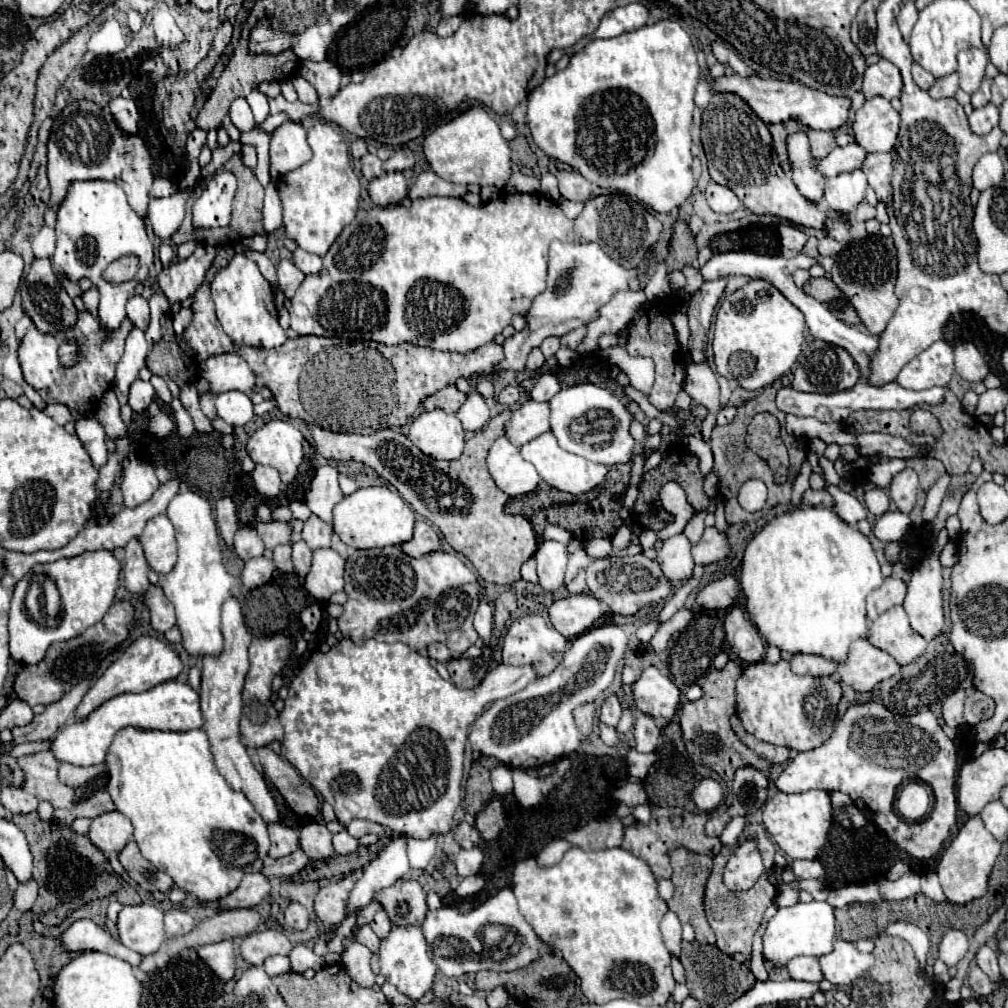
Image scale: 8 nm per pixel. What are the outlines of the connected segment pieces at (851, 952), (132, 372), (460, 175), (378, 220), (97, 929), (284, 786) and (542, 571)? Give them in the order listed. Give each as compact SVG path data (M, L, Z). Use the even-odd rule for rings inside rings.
M837 940L833 952L821 956L819 964L823 968L825 980L835 986L847 986L873 966L873 954L861 954L853 942Z
M133 328L125 342L125 354L117 364L117 374L113 380L113 390L121 404L127 404L129 386L139 378L139 370L145 366L147 352L149 344L145 340L145 334L139 328Z
M469 108L451 122L435 128L423 142L423 152L433 172L447 182L503 188L511 176L511 148L499 132L499 124L485 108Z
M507 194L507 198L499 198L495 202L487 202L481 206L471 206L461 198L419 198L413 202L413 206L389 206L389 208L371 208L371 210L357 210L355 220L343 228L339 238L333 242L329 252L323 256L323 270L315 276L305 276L303 284L295 292L295 296L289 302L289 314L291 314L291 328L305 336L327 336L327 338L343 338L343 340L373 340L383 342L387 346L397 344L415 344L415 346L429 346L441 352L457 352L467 354L475 352L475 348L481 348L483 344L489 344L495 340L497 334L503 332L505 326L511 324L513 316L527 316L533 298L543 292L545 280L547 280L547 250L551 240L563 240L573 242L573 220L569 220L559 204L553 200L547 200L543 194Z
M77 920L61 934L61 946L67 952L83 952L83 950L101 950L121 960L127 960L131 966L139 966L143 956L125 948L121 940L113 938L101 926L91 920Z
M267 746L259 748L257 756L265 778L281 792L281 796L285 798L285 802L293 812L297 812L299 816L311 816L311 818L319 816L321 802L315 790L311 788L311 784L307 786L303 776L299 776L299 772L289 760L281 758Z
M547 540L539 546L537 554L537 576L539 576L539 586L545 592L555 592L565 584L565 568L567 568L567 552L565 548L555 542Z

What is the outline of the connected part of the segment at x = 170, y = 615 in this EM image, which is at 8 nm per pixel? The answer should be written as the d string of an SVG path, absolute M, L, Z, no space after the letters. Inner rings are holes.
M149 586L145 594L145 602L151 610L151 626L157 632L167 632L175 626L175 610L173 604L165 598L159 586Z

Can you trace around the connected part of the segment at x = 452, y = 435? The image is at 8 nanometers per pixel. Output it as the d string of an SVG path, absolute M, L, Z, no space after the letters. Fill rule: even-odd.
M431 410L411 422L409 440L433 460L455 460L463 452L465 430L455 414Z

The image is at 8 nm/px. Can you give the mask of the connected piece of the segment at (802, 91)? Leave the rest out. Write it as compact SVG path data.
M737 74L733 76L723 76L719 80L711 80L717 92L733 92L741 96L749 106L755 110L755 114L765 122L765 124L777 124L777 122L787 122L789 118L797 120L801 126L807 126L811 130L837 130L841 124L847 122L847 112L851 108L849 98L837 98L829 96L825 92L813 90L803 86L801 82L789 80L775 80L775 78L759 78L759 76L749 76L741 78Z

